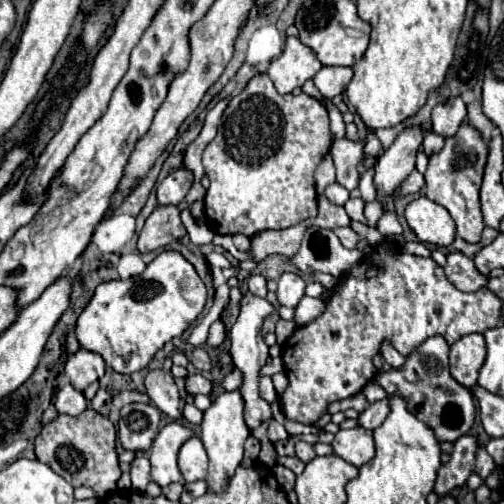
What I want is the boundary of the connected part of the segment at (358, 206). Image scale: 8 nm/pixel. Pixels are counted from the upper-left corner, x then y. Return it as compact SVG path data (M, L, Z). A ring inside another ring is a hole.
M350 198L350 200L344 204L346 214L348 214L352 220L358 220L358 222L364 220L362 208L364 208L364 200L362 200L362 198Z

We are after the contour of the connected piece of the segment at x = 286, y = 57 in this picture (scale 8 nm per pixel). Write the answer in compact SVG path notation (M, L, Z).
M288 36L284 52L270 62L268 76L272 78L280 94L290 94L294 88L300 88L306 80L314 78L322 68L312 48L306 48L298 38Z

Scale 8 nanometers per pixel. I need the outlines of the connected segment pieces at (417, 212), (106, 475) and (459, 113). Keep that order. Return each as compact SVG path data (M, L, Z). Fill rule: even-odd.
M426 196L416 198L406 208L406 220L416 232L418 240L434 246L450 246L456 238L456 224L446 208L428 200Z
M88 406L78 416L60 414L46 424L42 432L36 436L36 458L48 464L56 474L68 480L74 488L88 486L96 490L100 496L106 496L108 492L116 490L116 482L122 476L114 446L116 446L114 424L106 416L94 412Z
M460 96L448 98L442 104L436 104L432 110L432 130L440 136L454 136L466 118L466 104Z

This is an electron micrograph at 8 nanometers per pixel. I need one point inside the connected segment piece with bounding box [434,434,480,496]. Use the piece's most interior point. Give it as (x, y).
(455, 472)

